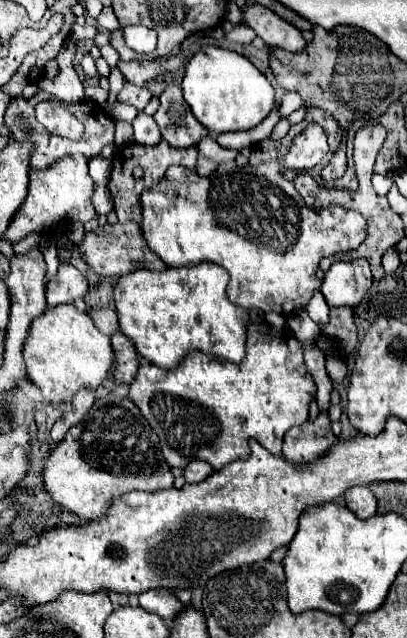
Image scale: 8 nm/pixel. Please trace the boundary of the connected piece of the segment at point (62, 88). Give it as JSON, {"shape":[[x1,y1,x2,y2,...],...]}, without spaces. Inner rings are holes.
{"shape":[[67,44,57,56,59,76,54,79,43,78,38,81,40,90,47,91,67,104,77,104,85,98,83,86,81,86,78,74,72,64,73,58,75,58,75,46]]}

